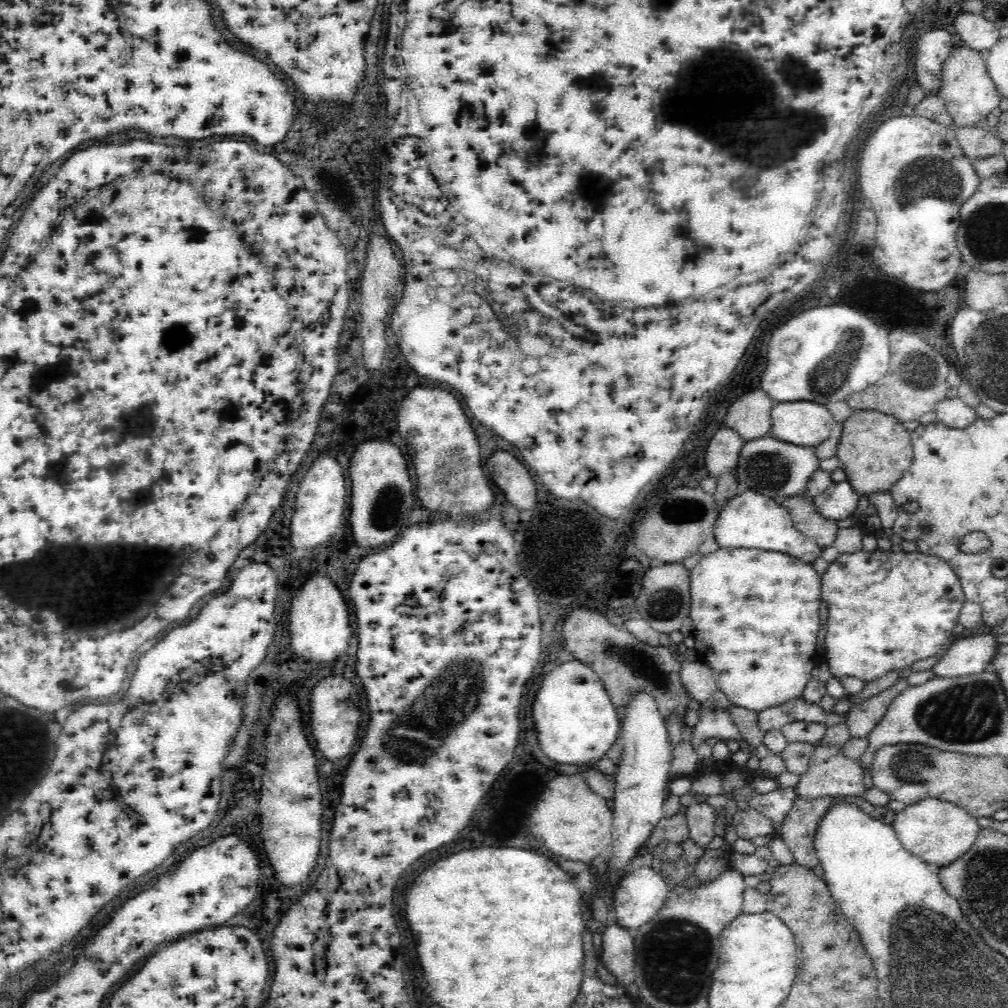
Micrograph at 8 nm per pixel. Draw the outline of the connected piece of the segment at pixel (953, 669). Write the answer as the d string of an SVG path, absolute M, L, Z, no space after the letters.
M977 632L968 637L958 638L947 648L944 655L938 656L938 661L932 668L934 677L953 679L987 670L998 646L1000 642L994 632Z

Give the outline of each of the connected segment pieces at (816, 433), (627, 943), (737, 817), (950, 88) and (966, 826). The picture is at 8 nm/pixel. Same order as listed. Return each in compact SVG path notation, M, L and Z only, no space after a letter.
M787 402L771 410L770 434L784 443L816 447L829 439L838 428L827 405Z
M618 923L608 924L602 936L600 958L606 969L614 975L620 985L628 986L635 980L635 948L630 930Z
M753 807L738 809L731 815L731 825L738 835L738 838L752 840L756 836L772 836L774 825L772 819L758 812Z
M968 45L954 46L946 59L941 72L941 89L939 96L944 100L946 110L952 117L952 128L970 125L983 125L988 114L998 107L1001 99L998 89L986 71L986 61L981 51L972 49Z
M924 799L895 814L893 829L902 846L924 862L939 867L966 854L981 831L977 818L950 801Z

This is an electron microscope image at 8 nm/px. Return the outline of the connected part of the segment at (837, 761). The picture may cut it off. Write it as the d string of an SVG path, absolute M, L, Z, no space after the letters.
M840 744L815 745L808 770L802 773L796 784L796 798L811 799L819 796L865 796L866 786L862 781L862 763L860 759L844 756Z

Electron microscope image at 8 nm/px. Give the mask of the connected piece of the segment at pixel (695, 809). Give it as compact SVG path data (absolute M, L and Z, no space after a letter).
M694 800L687 806L684 817L689 826L689 838L700 848L706 849L706 846L712 842L712 838L715 836L715 814L715 809L706 801Z

